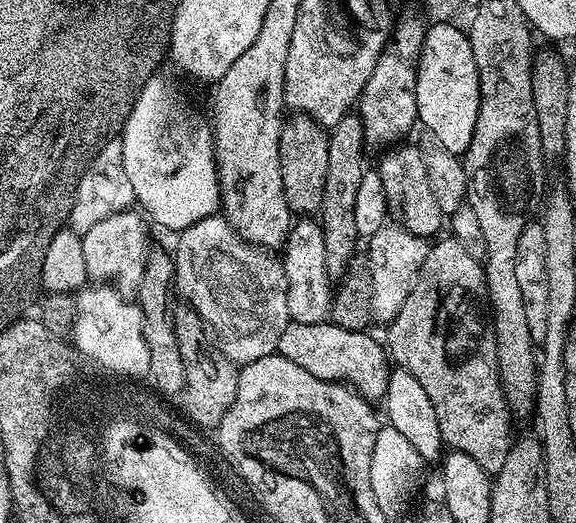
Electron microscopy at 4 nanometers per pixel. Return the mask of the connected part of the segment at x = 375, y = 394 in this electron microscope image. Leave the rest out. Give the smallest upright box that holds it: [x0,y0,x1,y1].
[277,320,392,403]

